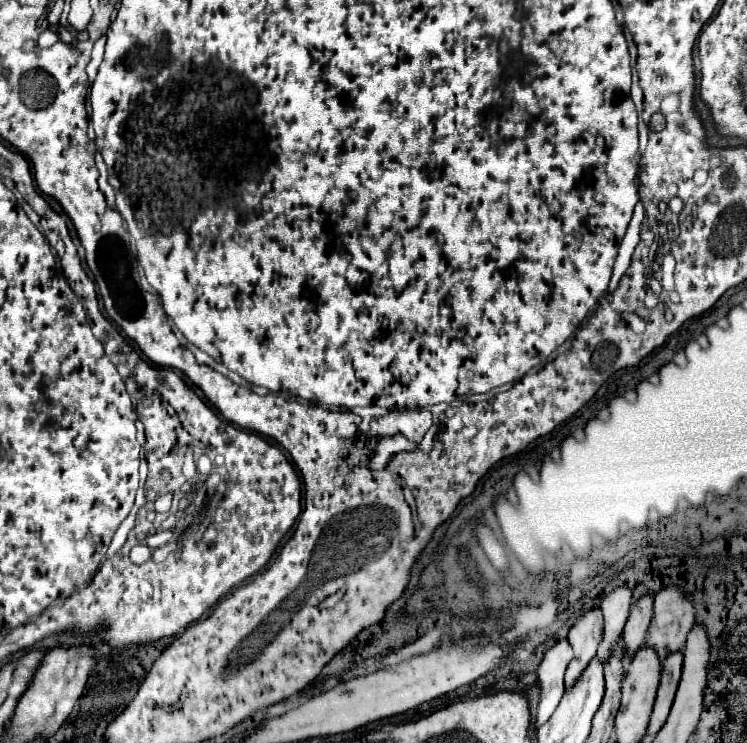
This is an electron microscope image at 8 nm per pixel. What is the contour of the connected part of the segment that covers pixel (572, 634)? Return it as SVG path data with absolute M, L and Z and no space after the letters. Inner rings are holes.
M599 608L587 610L583 616L577 618L577 622L569 630L569 642L573 646L575 658L571 660L567 672L565 672L565 686L573 686L573 682L579 678L579 674L585 670L585 666L591 662L591 658L597 654L597 646L603 640L603 614Z

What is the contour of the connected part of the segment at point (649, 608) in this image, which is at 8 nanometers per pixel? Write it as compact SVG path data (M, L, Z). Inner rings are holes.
M645 594L631 606L631 614L623 630L623 644L629 654L635 654L645 644L647 628L653 618L653 600L655 594Z

